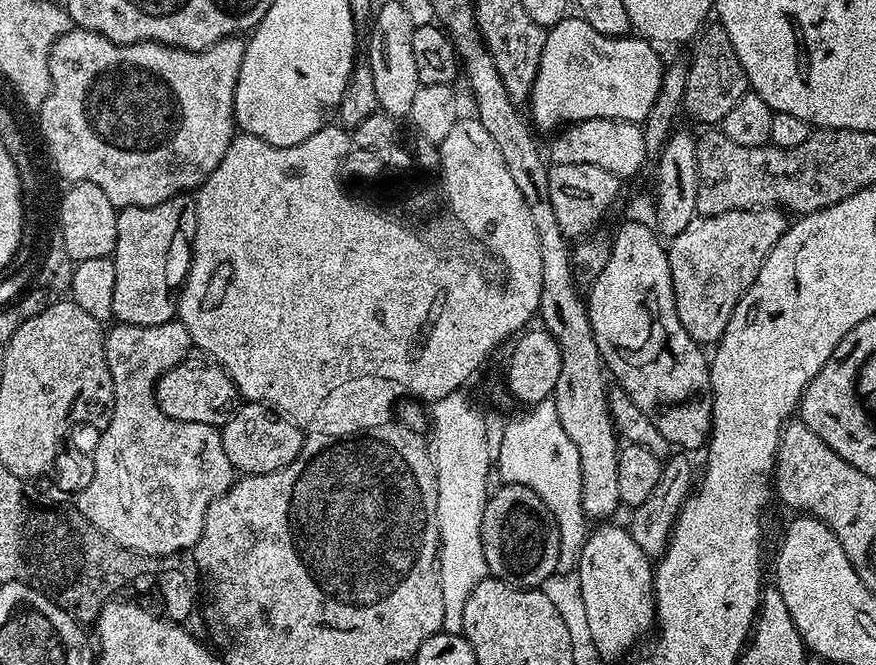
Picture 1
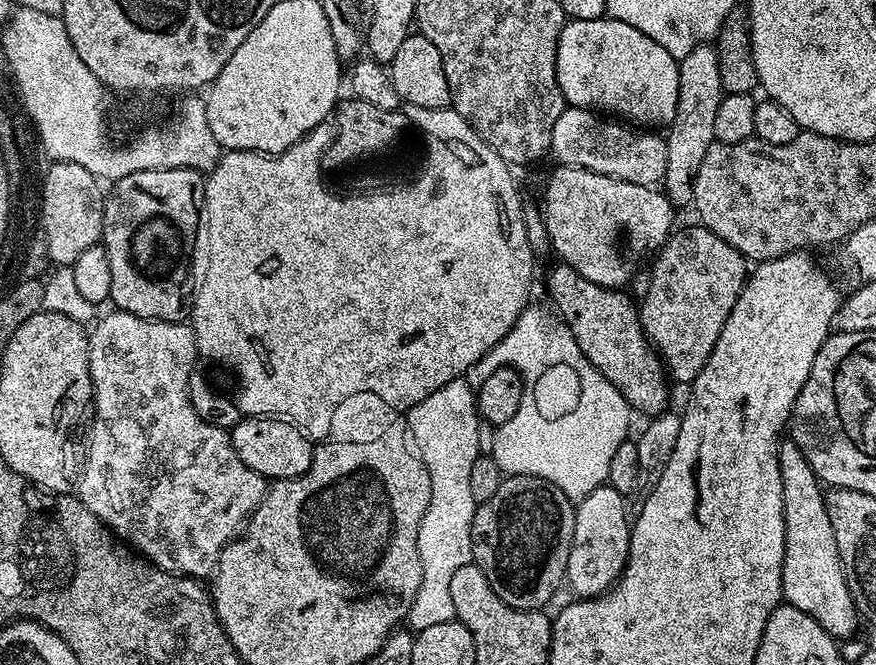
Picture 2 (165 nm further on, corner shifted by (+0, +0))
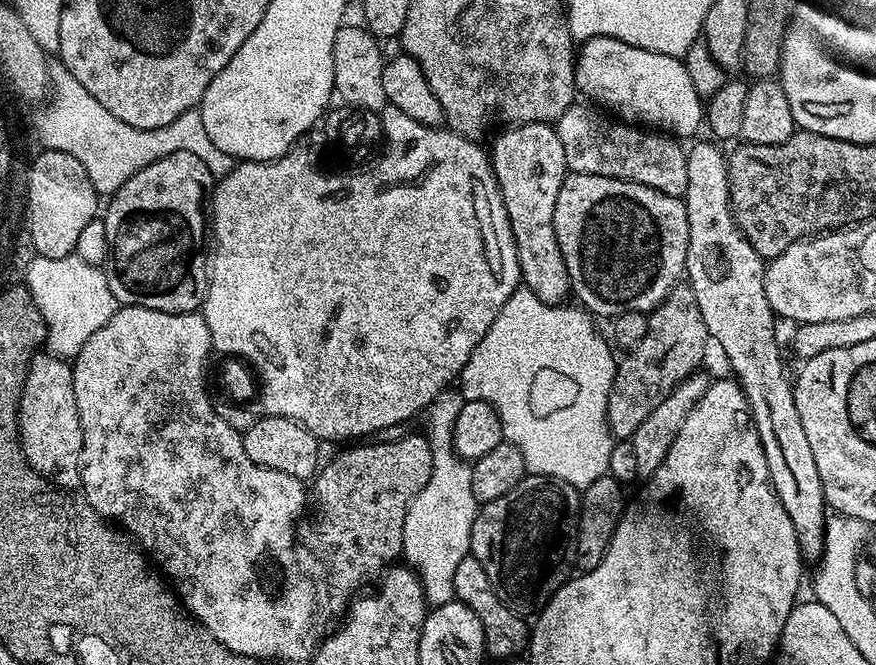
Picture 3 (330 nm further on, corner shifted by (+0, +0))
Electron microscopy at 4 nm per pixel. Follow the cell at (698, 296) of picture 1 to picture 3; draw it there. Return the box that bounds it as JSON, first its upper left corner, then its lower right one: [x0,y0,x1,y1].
[608,294,710,440]

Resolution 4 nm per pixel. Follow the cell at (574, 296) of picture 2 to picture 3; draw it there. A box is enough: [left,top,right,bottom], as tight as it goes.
[490,122,572,304]

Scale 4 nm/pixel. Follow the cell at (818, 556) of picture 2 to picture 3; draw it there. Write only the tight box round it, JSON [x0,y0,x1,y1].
[682,140,830,558]

